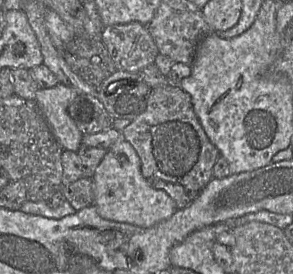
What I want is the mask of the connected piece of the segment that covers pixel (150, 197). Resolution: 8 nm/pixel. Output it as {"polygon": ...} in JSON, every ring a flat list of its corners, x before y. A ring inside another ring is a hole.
{"polygon":[[124,136,106,152,92,177,94,200,100,217,141,228,150,228,170,218,177,210,173,199,163,190,155,189,141,173,141,162]]}

